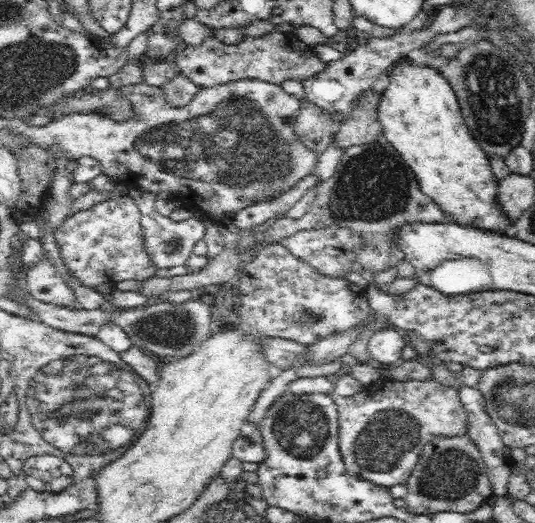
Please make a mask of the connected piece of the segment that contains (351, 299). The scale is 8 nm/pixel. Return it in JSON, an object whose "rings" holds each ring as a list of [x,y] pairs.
{"rings":[[[277,242],[267,247],[256,247],[255,255],[257,257],[245,265],[236,282],[241,292],[241,305],[236,310],[239,322],[271,334],[271,337],[309,346],[372,318],[374,310],[369,305],[366,288],[361,288],[361,285],[314,271]]]}

